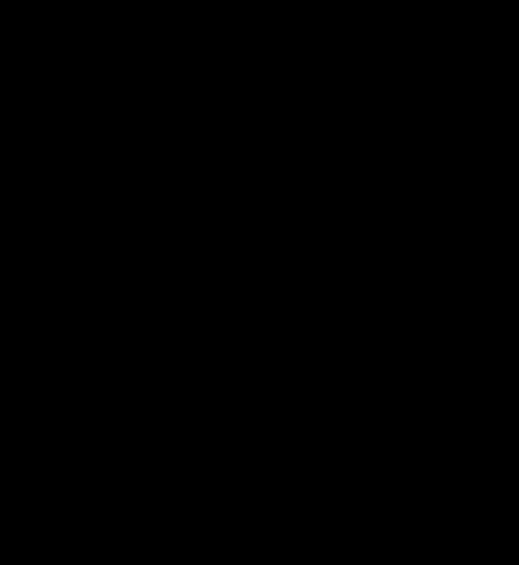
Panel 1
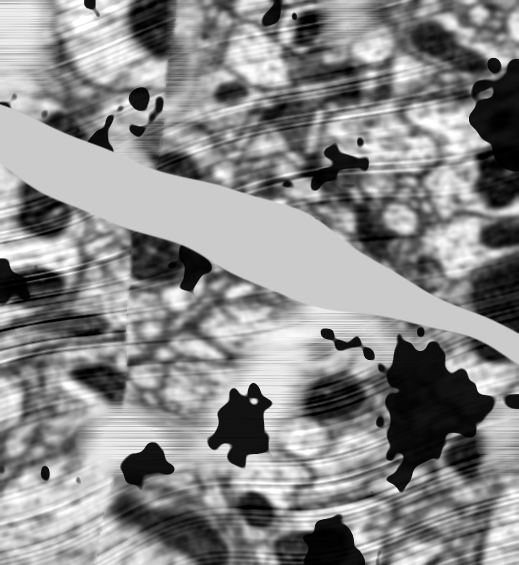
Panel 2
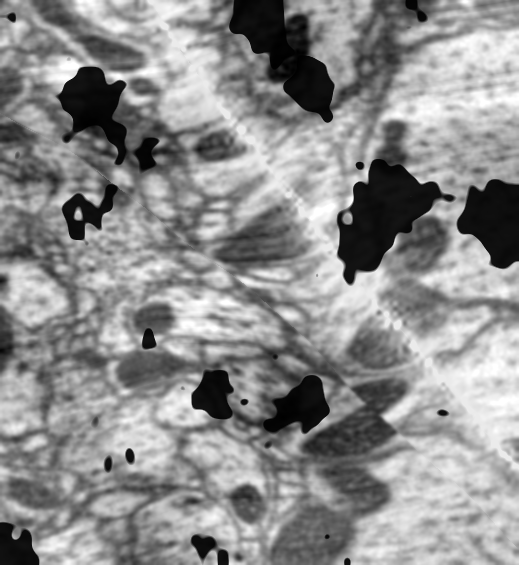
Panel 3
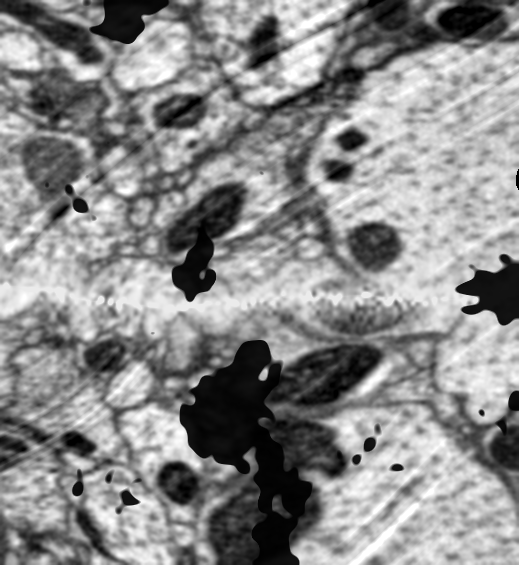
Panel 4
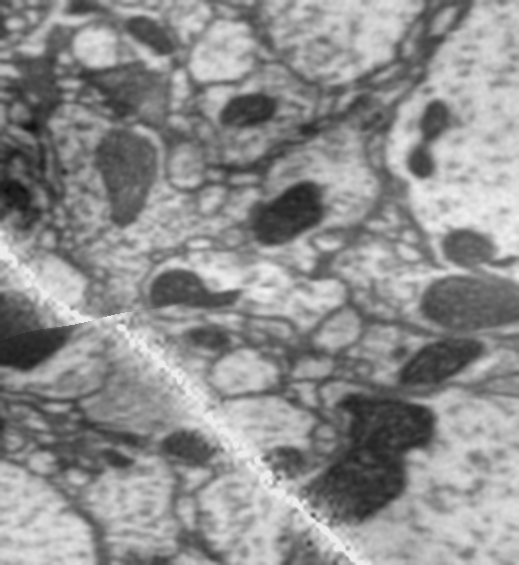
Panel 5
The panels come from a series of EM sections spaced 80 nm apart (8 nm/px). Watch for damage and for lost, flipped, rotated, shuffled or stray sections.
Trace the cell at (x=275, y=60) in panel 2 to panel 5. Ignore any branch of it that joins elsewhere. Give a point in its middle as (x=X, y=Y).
(x=226, y=51)

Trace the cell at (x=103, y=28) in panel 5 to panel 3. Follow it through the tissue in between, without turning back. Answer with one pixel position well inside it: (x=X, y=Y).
(x=64, y=73)

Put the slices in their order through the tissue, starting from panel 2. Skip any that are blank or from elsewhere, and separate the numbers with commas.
2, 3, 4, 5

